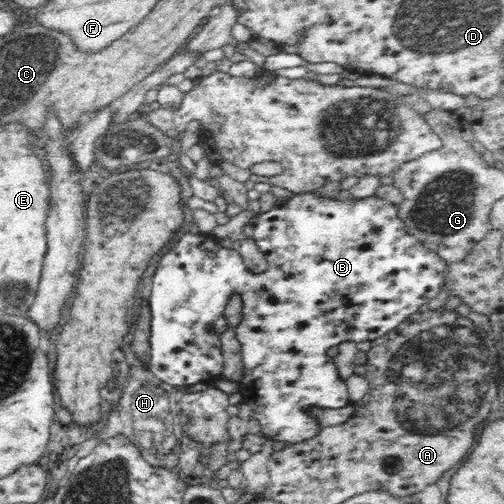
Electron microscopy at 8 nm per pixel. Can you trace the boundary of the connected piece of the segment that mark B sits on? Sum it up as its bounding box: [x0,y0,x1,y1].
[148,191,448,445]

